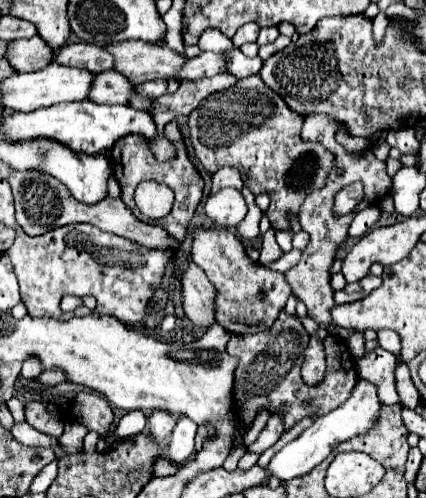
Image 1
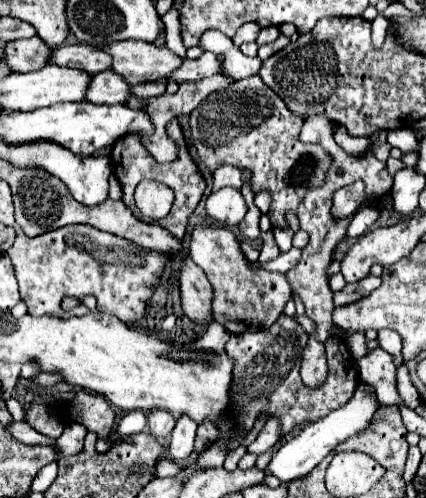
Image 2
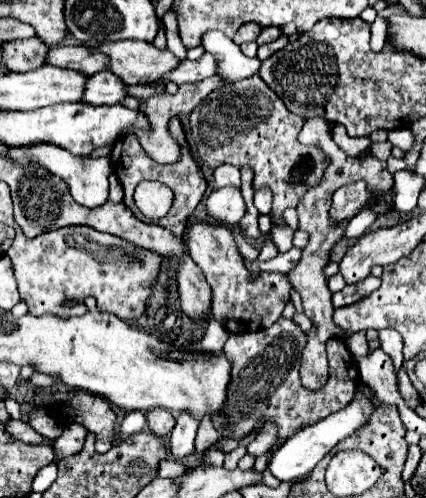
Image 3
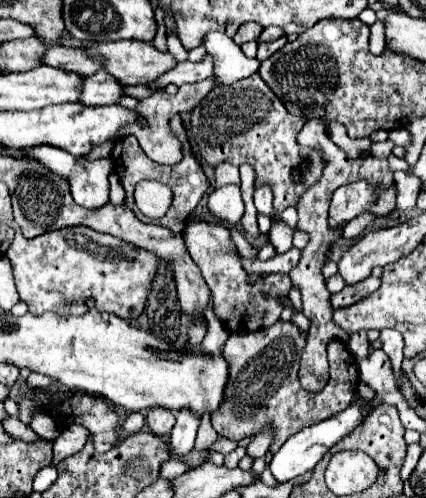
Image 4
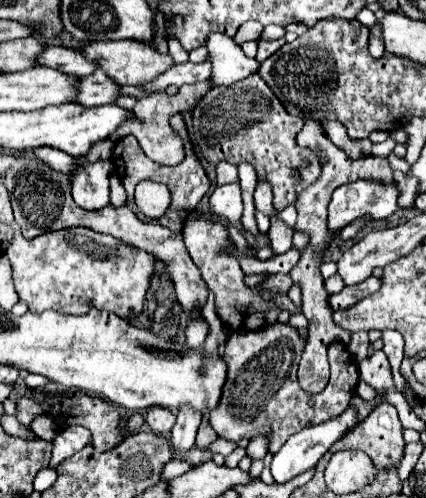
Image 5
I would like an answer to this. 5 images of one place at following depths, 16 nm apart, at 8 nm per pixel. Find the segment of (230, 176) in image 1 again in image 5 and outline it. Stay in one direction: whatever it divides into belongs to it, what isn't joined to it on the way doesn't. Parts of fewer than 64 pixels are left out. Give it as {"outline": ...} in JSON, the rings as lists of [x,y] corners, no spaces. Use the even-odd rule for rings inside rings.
{"outline":[[[228,162],[218,164],[216,166],[216,186],[224,186],[224,184],[232,184],[232,182],[238,182],[238,168]]]}

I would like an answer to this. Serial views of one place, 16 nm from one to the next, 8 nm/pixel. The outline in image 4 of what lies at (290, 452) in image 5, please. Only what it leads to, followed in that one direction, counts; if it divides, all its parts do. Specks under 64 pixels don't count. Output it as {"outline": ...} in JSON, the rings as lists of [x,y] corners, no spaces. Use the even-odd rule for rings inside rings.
{"outline":[[[356,392],[356,398],[354,402],[348,404],[348,408],[344,408],[342,412],[338,414],[332,414],[328,420],[322,420],[320,424],[312,424],[312,426],[306,426],[302,428],[300,432],[296,432],[294,436],[290,436],[282,448],[272,456],[272,462],[270,462],[270,472],[272,476],[278,480],[278,482],[288,482],[292,478],[298,478],[310,470],[314,470],[314,466],[324,458],[326,452],[330,452],[330,448],[334,444],[338,444],[340,440],[344,440],[346,436],[350,436],[358,426],[362,426],[366,422],[366,418],[372,414],[372,404],[370,400],[362,398],[358,392]]]}

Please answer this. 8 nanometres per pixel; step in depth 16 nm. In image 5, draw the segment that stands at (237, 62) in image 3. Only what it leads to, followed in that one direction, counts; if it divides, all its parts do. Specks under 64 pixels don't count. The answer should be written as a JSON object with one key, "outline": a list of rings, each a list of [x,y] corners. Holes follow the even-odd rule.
{"outline":[[[212,32],[206,40],[206,50],[212,58],[212,84],[230,86],[238,80],[248,78],[252,72],[258,72],[260,62],[248,58],[242,48],[228,38],[226,34]]]}

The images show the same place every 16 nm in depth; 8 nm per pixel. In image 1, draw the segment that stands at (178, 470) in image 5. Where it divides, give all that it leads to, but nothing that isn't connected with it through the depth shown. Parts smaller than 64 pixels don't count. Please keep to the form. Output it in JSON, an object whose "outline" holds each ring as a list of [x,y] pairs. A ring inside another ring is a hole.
{"outline":[[[156,458],[156,464],[152,464],[152,474],[154,476],[170,476],[170,474],[176,474],[176,468],[172,468],[168,464],[166,458]]]}

